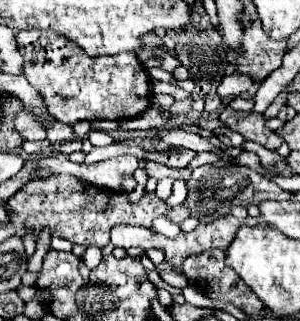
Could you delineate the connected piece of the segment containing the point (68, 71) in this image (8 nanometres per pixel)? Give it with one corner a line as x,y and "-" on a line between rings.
18,31
18,49
24,57
24,77
38,89
52,115
64,125
98,119
132,119
152,103
148,91
148,73
134,53
114,57
90,57
78,45
62,39
54,31

